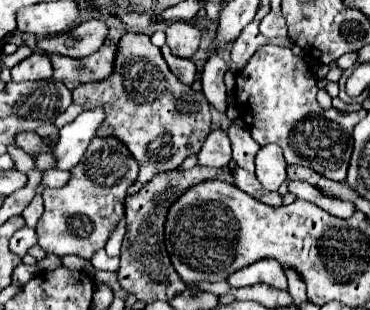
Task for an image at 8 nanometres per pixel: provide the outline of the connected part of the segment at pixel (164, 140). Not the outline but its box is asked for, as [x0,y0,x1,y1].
[72,32,212,196]

